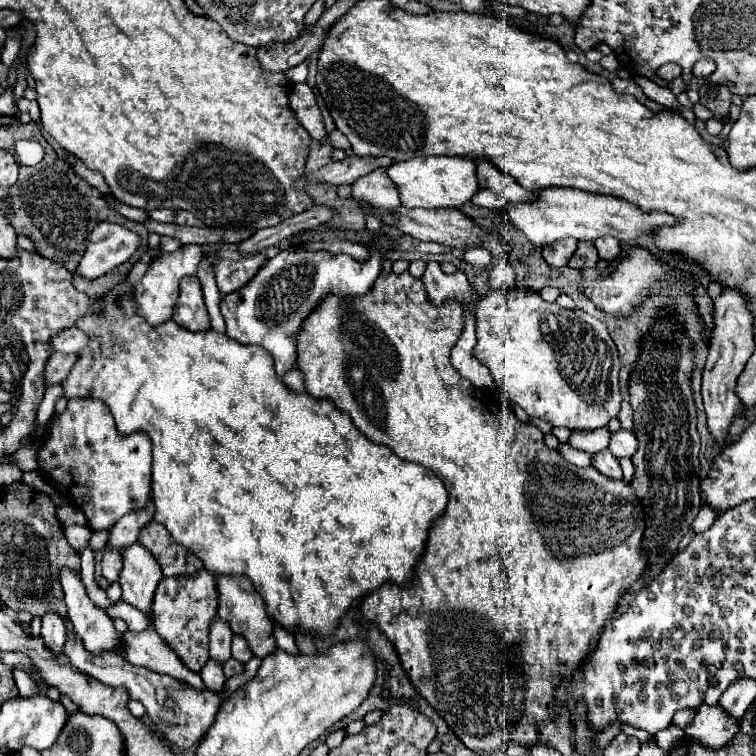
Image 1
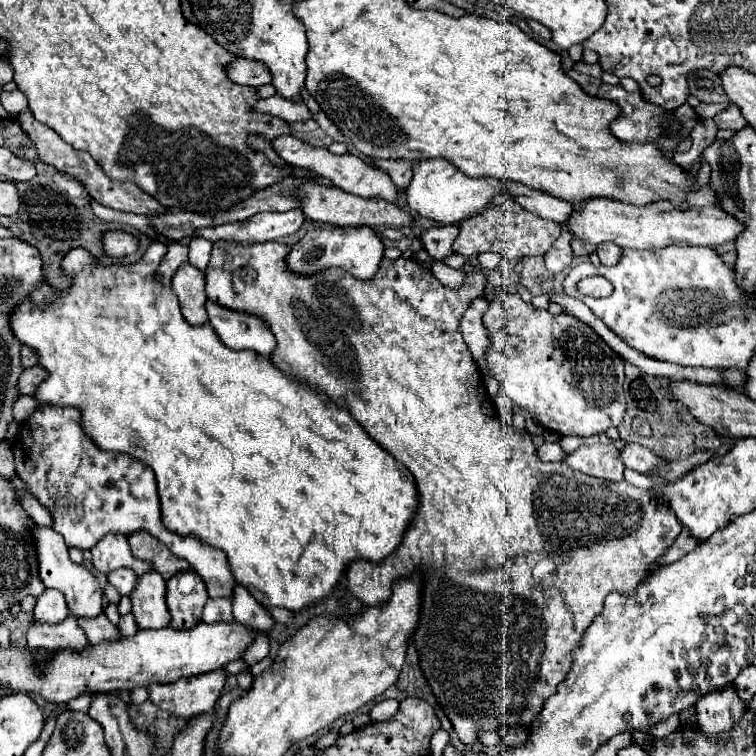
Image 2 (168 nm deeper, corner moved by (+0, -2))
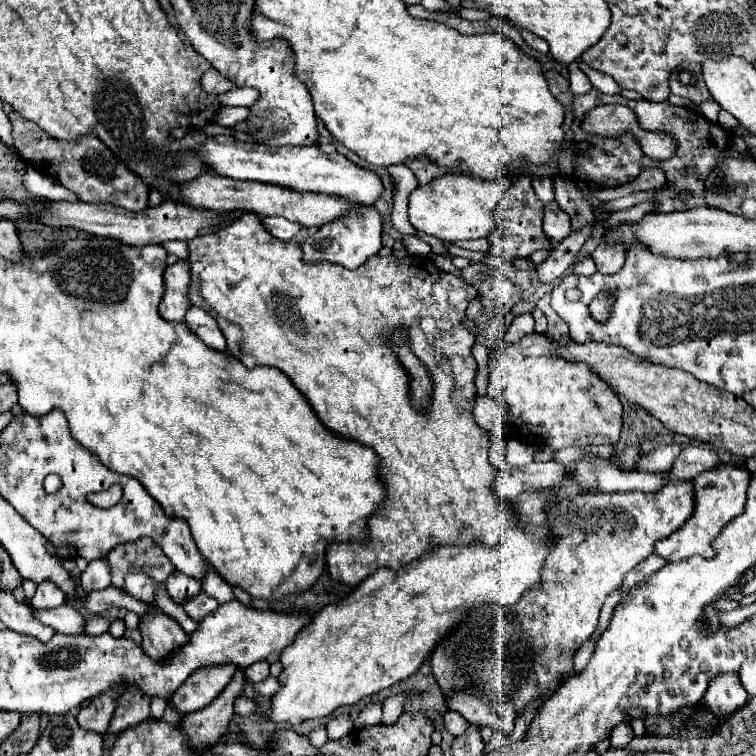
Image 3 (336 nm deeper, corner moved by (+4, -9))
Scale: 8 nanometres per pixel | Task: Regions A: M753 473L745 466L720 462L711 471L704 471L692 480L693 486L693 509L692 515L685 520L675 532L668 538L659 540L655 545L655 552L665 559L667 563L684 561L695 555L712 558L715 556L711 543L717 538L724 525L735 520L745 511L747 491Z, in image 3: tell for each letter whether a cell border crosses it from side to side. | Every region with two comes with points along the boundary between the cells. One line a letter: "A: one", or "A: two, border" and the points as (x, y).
A: one

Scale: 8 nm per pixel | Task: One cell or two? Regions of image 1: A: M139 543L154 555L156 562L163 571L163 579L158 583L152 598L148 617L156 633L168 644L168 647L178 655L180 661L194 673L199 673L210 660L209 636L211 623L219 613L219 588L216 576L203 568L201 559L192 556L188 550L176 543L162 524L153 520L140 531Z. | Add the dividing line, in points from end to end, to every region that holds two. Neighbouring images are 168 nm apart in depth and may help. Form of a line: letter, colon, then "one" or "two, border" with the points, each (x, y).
A: two, border (202, 567), (194, 574), (163, 576)

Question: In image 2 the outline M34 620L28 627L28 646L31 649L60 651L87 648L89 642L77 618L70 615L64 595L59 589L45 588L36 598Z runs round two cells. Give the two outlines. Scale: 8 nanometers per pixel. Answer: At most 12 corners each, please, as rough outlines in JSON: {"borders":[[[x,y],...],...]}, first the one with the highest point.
{"borders":[[[48,588],[36,598],[34,620],[60,623],[70,614],[63,593]],[[77,618],[56,624],[32,620],[31,649],[60,651],[87,648]]]}

